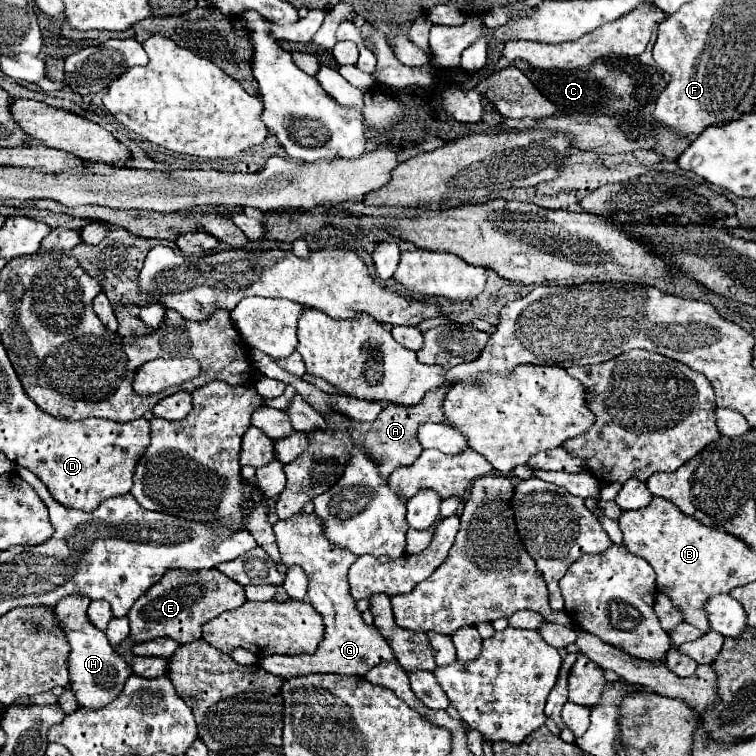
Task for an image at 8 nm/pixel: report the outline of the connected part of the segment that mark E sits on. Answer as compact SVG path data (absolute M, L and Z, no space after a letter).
M168 569L166 575L132 605L128 613L130 643L138 645L158 637L172 637L180 643L196 641L202 637L204 623L222 615L224 611L240 607L244 601L246 601L244 587L236 585L236 581L228 579L218 569L200 569L200 571Z

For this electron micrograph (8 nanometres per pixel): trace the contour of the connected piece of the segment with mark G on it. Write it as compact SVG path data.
M296 513L290 519L276 521L274 525L276 543L282 555L284 565L300 565L308 575L308 603L316 607L316 611L324 617L326 633L320 643L316 655L270 655L262 657L260 665L282 679L312 675L312 673L344 673L344 675L360 675L364 677L374 665L382 661L392 661L394 651L382 639L380 631L374 625L366 625L362 621L360 611L356 609L356 601L348 591L348 567L358 559L350 551L340 547L332 547L324 533L320 531L320 521L310 515Z

